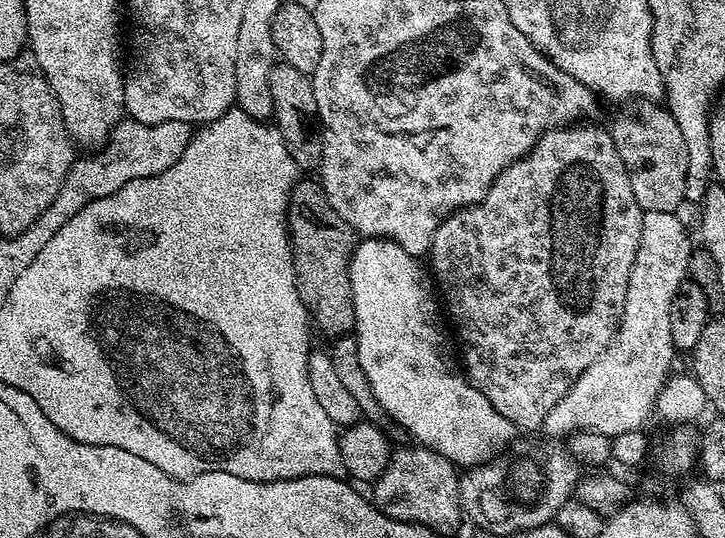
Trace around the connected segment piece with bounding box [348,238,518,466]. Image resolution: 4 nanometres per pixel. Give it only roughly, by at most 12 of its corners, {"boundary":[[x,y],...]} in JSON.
{"boundary":[[357,243],[358,362],[381,411],[457,466],[518,430],[444,341],[425,265]]}

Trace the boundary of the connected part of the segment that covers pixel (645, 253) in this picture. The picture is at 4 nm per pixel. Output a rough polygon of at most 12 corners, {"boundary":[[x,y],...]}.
{"boundary":[[645,212],[614,338],[543,435],[615,437],[653,413],[672,368],[670,302],[694,240]]}

